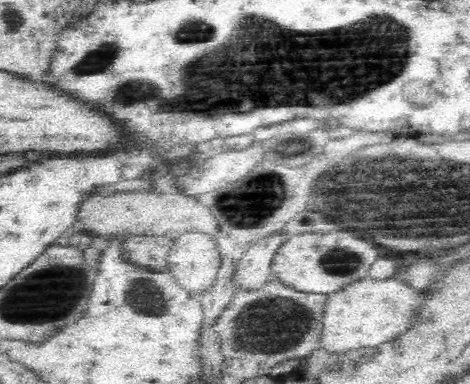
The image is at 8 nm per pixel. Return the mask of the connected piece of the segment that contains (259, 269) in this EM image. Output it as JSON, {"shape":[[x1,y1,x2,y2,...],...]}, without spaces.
{"shape":[[276,232,249,247,237,263,236,269,238,271,235,271,233,275,234,285,244,291,254,291,268,282,272,278,270,273,271,259,274,257,278,245,286,237,288,235]]}

